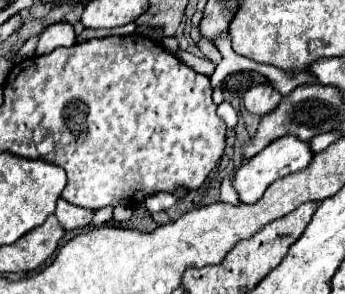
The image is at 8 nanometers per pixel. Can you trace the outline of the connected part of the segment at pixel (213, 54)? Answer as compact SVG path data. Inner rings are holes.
M193 26L193 28L191 28L191 38L193 38L193 42L199 46L199 50L203 52L203 56L207 56L211 62L219 64L221 52L211 44L211 40L207 40L207 38L203 38L203 36L199 34L199 26Z

